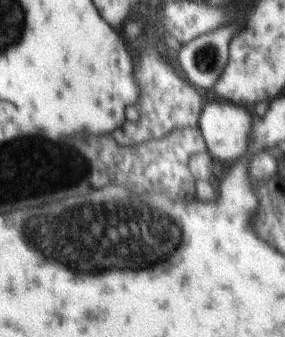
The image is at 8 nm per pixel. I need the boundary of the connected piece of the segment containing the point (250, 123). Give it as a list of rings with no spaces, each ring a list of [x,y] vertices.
[[[228,101],[207,103],[200,117],[199,128],[206,140],[211,157],[221,162],[227,162],[229,165],[245,157],[250,148],[255,119],[250,108],[245,110],[243,105]]]

